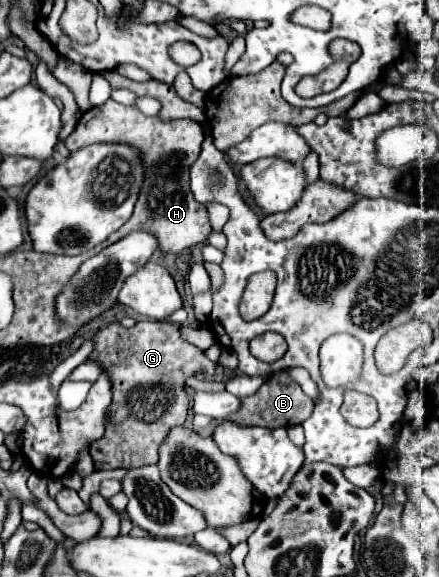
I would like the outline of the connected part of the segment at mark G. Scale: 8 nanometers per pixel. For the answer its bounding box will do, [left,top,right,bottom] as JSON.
[89,321,217,469]

